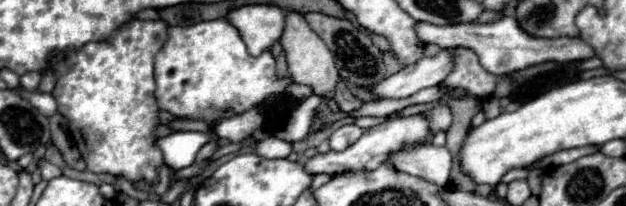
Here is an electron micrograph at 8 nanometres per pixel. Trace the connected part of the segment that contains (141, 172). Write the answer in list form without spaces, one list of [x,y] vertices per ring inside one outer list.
[[[134,18],[134,20],[126,22],[124,26],[120,26],[108,40],[88,42],[88,44],[84,44],[84,46],[78,48],[78,50],[64,50],[60,60],[56,60],[58,52],[52,52],[52,54],[48,56],[48,66],[46,66],[44,70],[40,70],[40,72],[42,72],[42,74],[44,74],[44,72],[54,72],[54,74],[56,74],[56,86],[54,86],[54,90],[52,90],[52,96],[54,96],[56,102],[58,102],[58,114],[68,120],[68,132],[70,132],[74,144],[76,144],[76,148],[80,150],[80,154],[82,154],[82,158],[84,158],[84,162],[86,162],[86,168],[88,168],[90,172],[94,172],[94,174],[106,172],[106,174],[112,174],[112,176],[120,176],[120,178],[124,178],[124,180],[128,180],[128,182],[132,182],[132,184],[136,184],[136,182],[154,184],[154,180],[158,178],[158,168],[164,164],[164,158],[162,158],[160,148],[156,146],[156,140],[158,140],[158,138],[154,136],[154,130],[156,130],[156,126],[160,124],[160,120],[158,120],[160,108],[158,108],[156,96],[154,96],[154,92],[156,92],[154,58],[156,58],[156,54],[162,50],[162,46],[166,44],[166,40],[168,40],[168,24],[166,24],[164,20],[136,20],[136,18]]]

